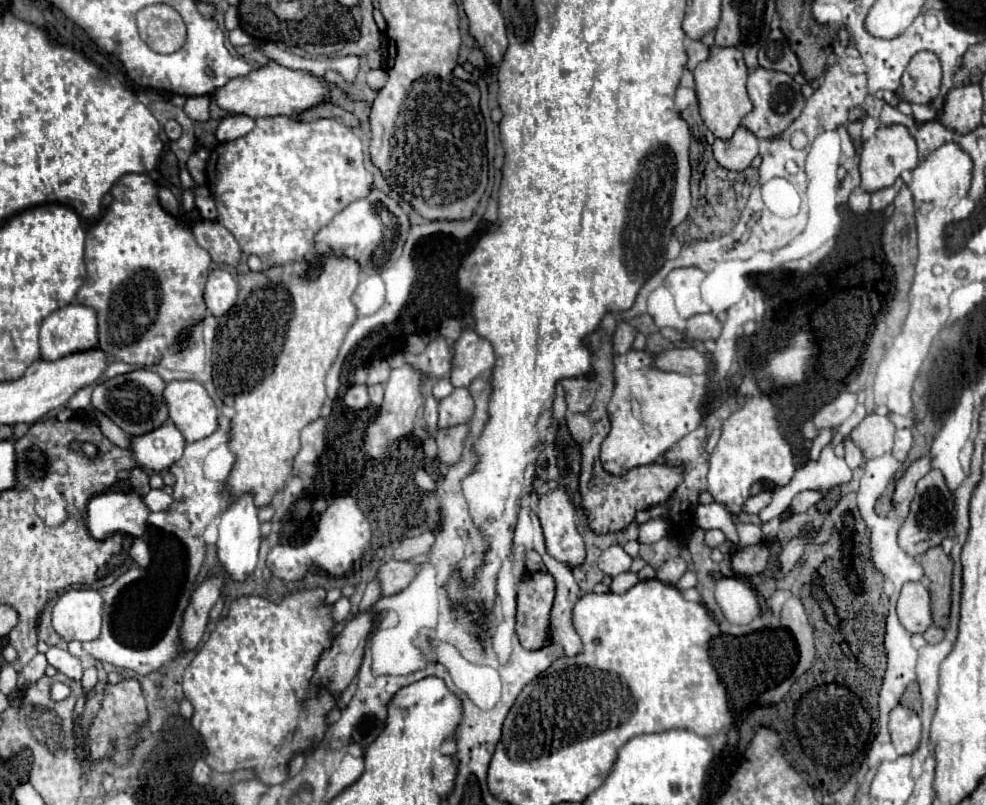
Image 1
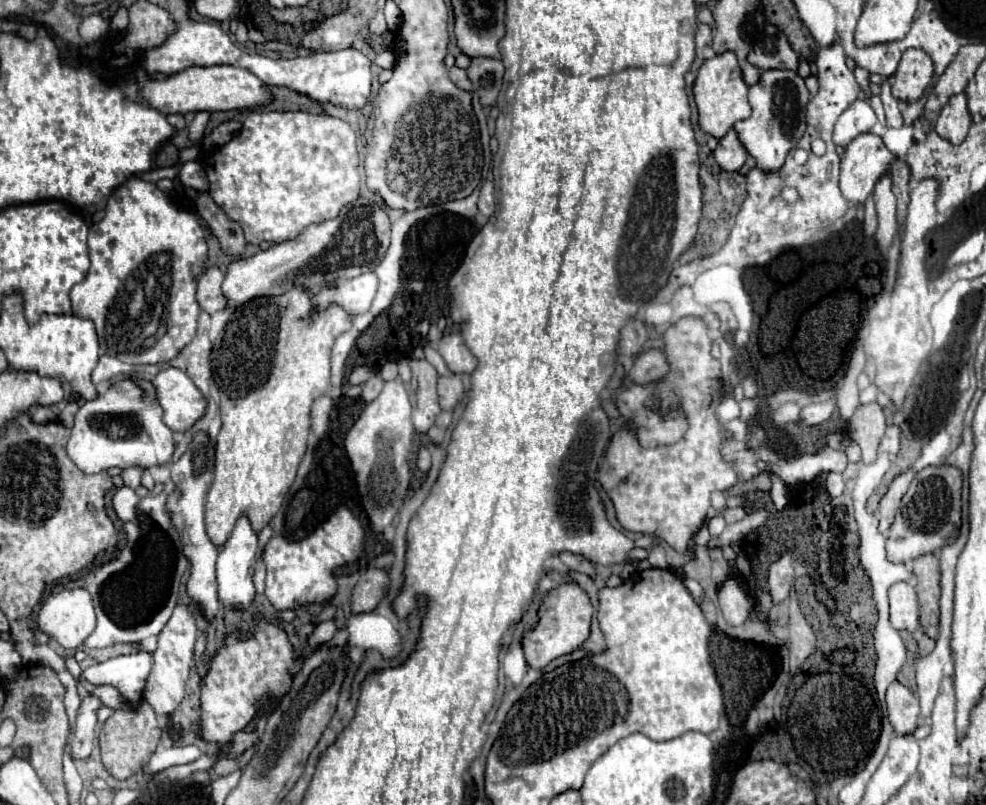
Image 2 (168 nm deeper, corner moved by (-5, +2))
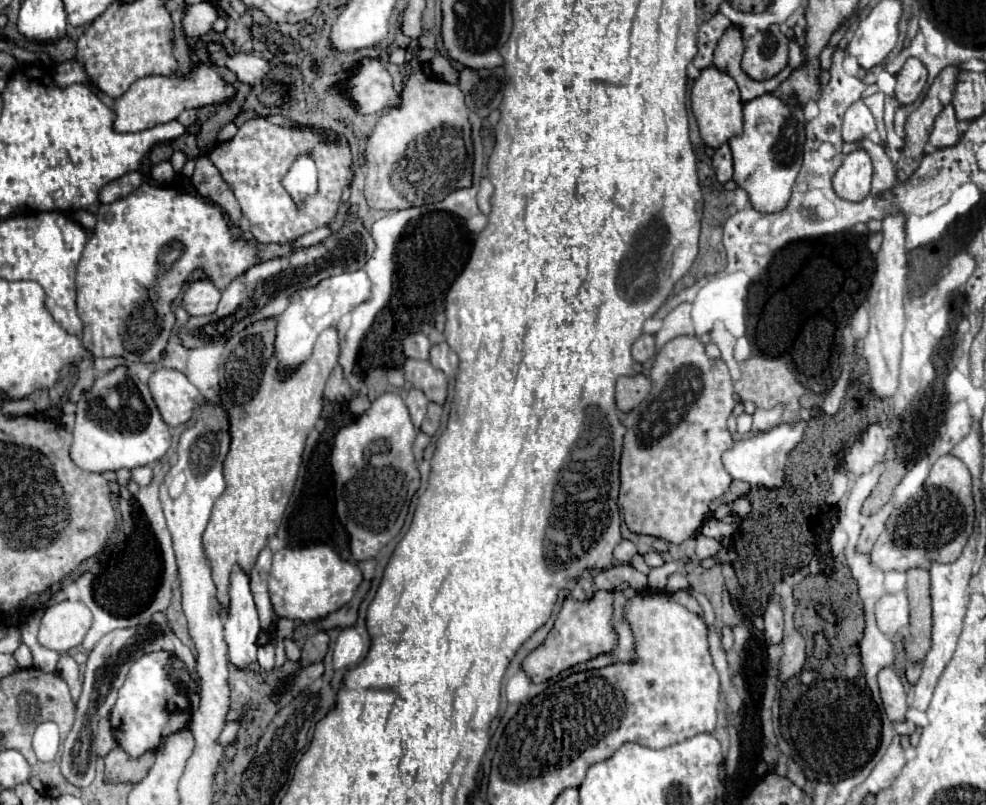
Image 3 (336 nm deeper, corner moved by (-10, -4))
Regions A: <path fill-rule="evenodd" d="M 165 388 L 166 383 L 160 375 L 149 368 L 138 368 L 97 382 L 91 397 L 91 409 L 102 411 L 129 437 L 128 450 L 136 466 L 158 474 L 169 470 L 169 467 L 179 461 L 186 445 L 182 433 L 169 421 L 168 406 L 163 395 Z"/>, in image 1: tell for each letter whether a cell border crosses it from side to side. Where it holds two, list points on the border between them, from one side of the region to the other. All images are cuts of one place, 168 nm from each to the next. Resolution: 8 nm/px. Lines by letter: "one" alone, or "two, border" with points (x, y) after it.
A: two, border (168, 420), (154, 429), (128, 436)

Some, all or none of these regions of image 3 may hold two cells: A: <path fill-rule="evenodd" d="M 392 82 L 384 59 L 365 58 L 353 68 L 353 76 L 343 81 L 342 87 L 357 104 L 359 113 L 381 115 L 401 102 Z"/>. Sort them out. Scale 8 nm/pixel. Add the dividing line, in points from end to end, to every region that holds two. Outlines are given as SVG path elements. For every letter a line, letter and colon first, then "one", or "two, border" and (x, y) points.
A: one

